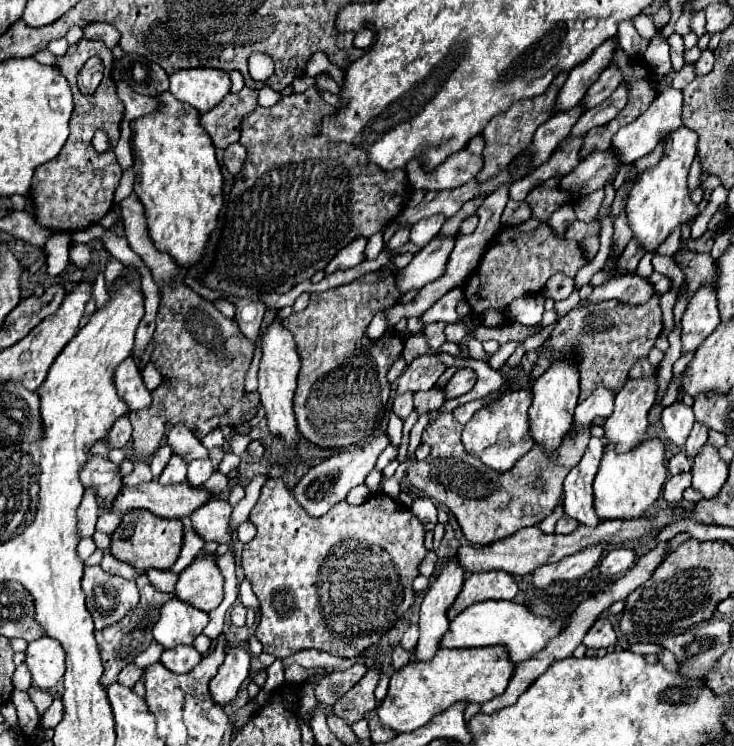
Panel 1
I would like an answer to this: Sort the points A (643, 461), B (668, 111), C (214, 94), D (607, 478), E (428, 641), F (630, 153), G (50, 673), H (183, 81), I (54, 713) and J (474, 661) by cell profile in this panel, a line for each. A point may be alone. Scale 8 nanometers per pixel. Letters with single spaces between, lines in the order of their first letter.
A D
B F
C H
E
G
I
J

